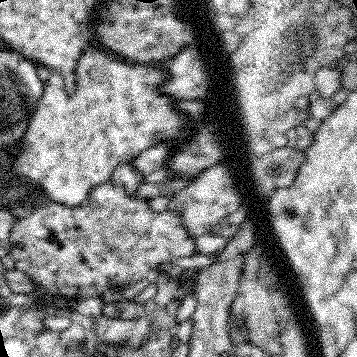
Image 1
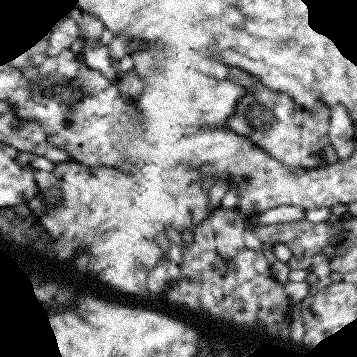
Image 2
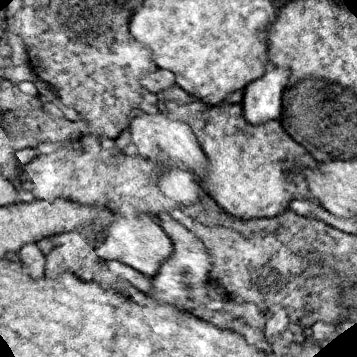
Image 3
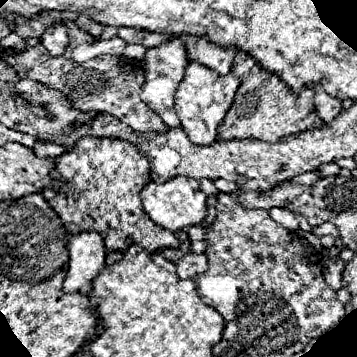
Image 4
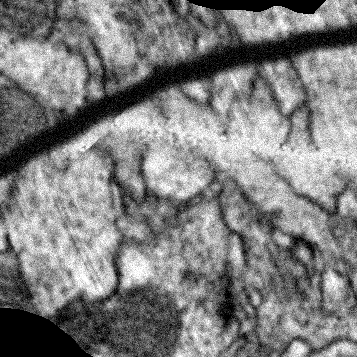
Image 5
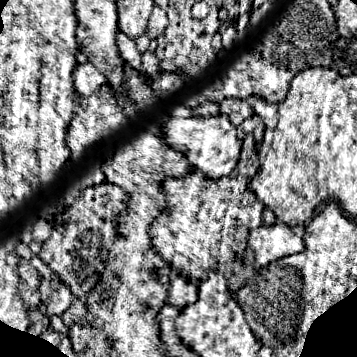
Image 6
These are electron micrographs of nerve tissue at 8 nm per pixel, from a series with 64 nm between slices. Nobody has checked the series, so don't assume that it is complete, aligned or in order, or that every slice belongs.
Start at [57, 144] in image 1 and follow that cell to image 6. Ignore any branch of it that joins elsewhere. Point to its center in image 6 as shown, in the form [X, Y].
[325, 123]

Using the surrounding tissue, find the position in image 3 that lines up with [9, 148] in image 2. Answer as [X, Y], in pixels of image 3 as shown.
[328, 222]

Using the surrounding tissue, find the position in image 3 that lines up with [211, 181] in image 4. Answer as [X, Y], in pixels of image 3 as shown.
[122, 151]

